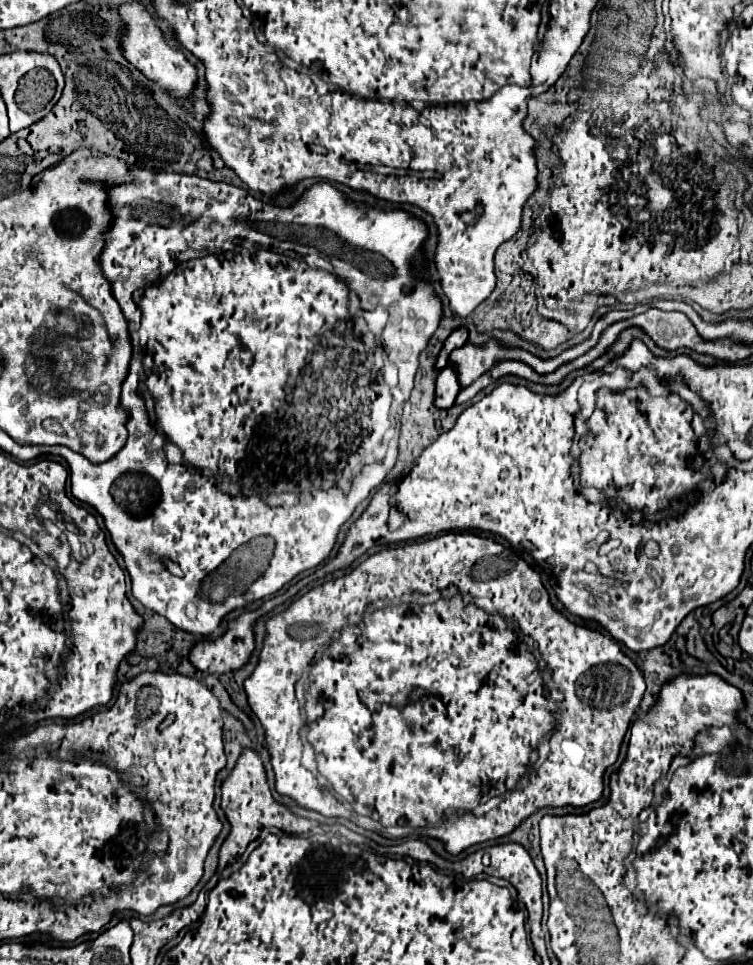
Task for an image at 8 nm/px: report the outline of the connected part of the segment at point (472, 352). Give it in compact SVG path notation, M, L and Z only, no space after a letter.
M637 305L631 310L612 310L611 313L607 313L603 319L599 319L599 321L595 323L595 329L593 329L593 333L591 333L591 337L589 337L587 341L583 341L581 345L575 345L575 347L567 349L563 355L559 355L559 357L555 357L555 359L549 359L549 361L543 361L543 359L539 359L539 357L521 348L503 347L503 345L499 345L497 341L489 341L485 347L475 347L475 345L471 345L471 343L465 343L463 347L459 347L457 351L451 353L451 357L449 357L451 363L449 363L449 365L457 365L457 377L461 377L461 387L471 385L477 377L481 377L483 373L487 373L497 361L518 360L524 362L525 365L529 365L529 367L531 367L533 371L537 371L539 375L547 375L547 373L553 373L555 369L559 369L561 365L565 365L565 363L569 363L569 361L573 361L573 359L585 355L589 349L593 349L593 347L597 345L601 333L603 333L609 325L613 325L613 323L617 323L617 321L623 321L623 319L629 319L629 317L633 317L633 315L637 315L638 313L641 314L646 310L645 305Z

